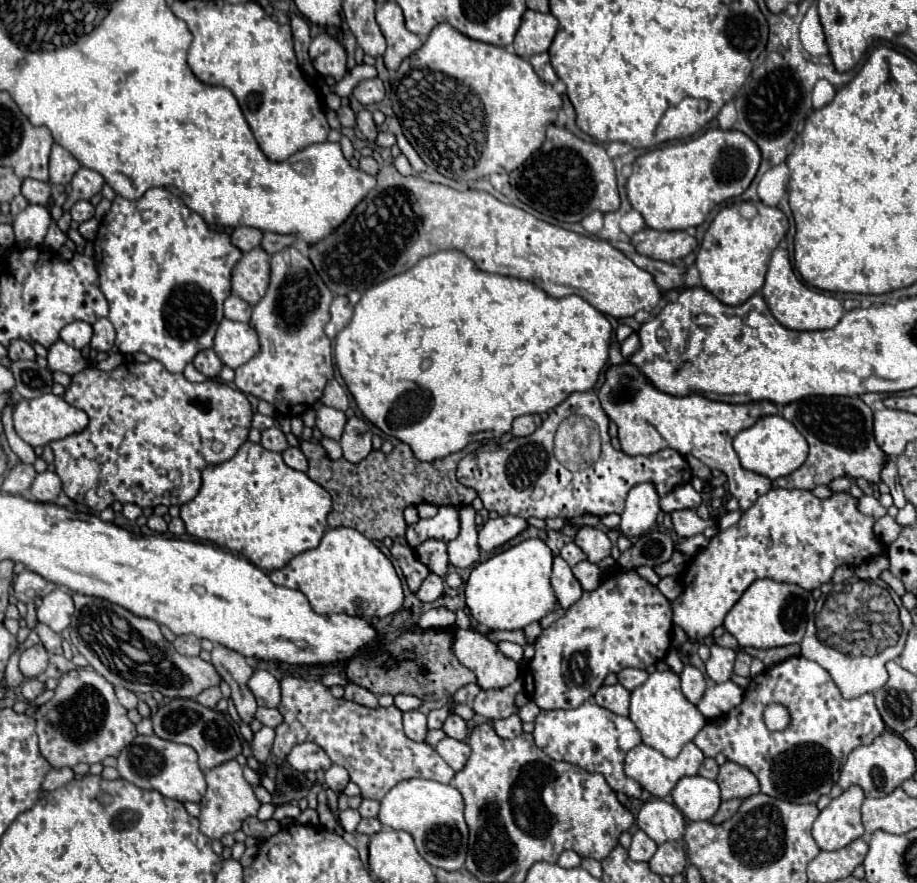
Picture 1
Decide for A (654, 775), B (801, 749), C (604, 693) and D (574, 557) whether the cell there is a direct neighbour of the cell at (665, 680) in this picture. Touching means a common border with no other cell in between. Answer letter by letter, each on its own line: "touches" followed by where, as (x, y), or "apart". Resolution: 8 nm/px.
A: touches (662, 753)
B: touches (700, 730)
C: touches (629, 703)
D: apart

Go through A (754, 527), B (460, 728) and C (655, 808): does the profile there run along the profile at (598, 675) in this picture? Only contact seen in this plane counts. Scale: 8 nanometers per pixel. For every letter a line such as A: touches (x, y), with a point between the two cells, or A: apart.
A: touches (672, 613)
B: apart
C: apart

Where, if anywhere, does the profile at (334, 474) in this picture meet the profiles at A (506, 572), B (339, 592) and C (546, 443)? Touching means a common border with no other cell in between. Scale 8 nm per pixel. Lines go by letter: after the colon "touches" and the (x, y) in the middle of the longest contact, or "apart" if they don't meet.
A: apart
B: touches (355, 529)
C: touches (460, 482)

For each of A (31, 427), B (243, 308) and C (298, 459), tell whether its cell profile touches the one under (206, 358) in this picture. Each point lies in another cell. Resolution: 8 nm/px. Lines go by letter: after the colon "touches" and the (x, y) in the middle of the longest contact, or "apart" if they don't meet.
A: apart
B: apart
C: apart

